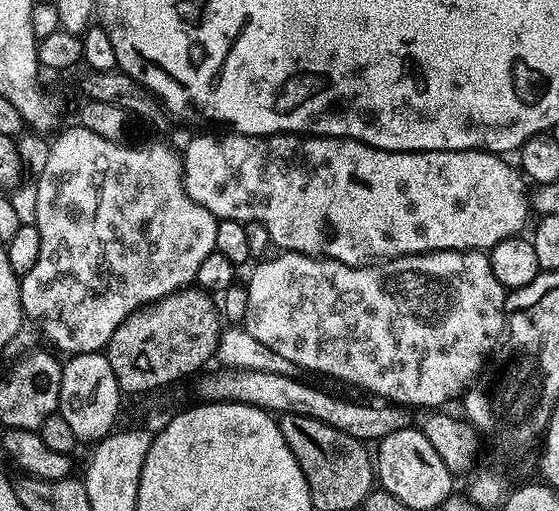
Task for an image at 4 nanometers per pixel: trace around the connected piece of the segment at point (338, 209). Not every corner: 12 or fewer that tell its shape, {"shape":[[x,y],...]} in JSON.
{"shape":[[196,136],[217,221],[353,266],[525,230],[519,167],[478,148]]}

